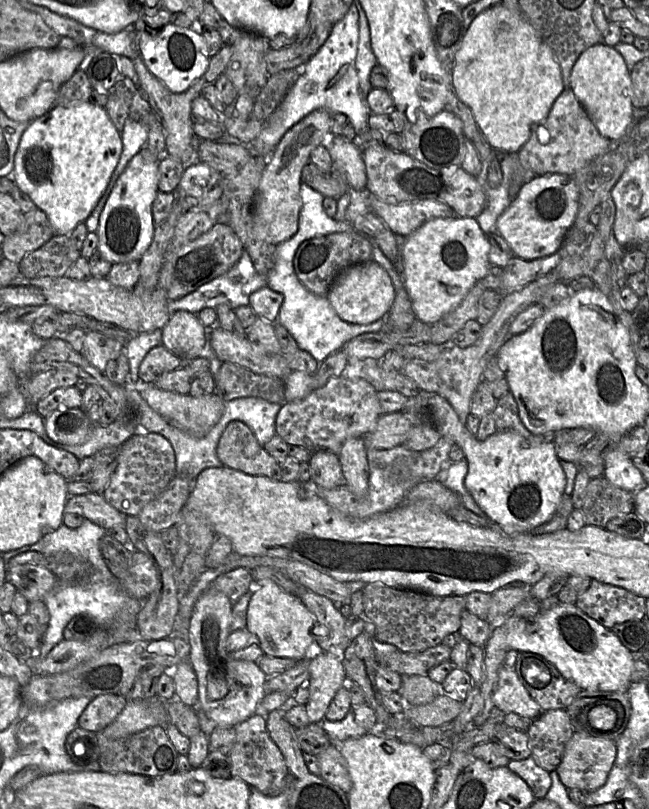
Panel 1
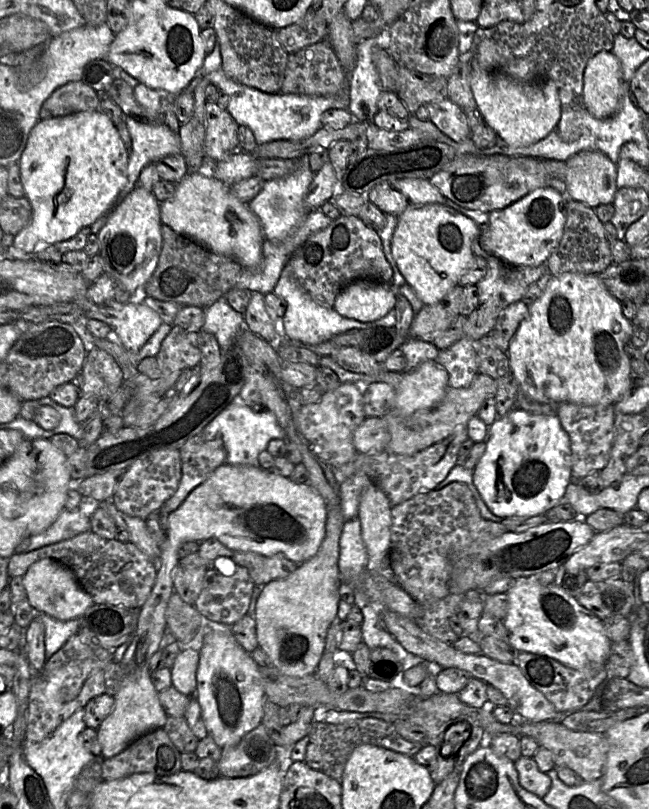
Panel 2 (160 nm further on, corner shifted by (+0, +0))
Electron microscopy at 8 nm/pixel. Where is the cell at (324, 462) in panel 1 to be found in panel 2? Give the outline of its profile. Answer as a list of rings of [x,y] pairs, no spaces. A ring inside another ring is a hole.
[[[340,503],[338,507],[329,507],[328,513],[327,513],[326,525],[325,525],[325,535],[318,552],[309,560],[301,564],[298,564],[295,571],[292,572],[292,574],[290,574],[288,577],[284,579],[275,579],[265,584],[263,589],[261,590],[259,597],[257,598],[254,618],[256,622],[256,636],[257,636],[258,646],[268,656],[270,661],[270,666],[276,668],[279,672],[281,672],[284,675],[292,676],[292,677],[304,677],[307,675],[312,675],[315,673],[318,663],[321,659],[324,646],[325,646],[325,638],[326,638],[327,630],[332,620],[336,617],[338,604],[340,600],[339,585],[341,583],[341,575],[338,569],[338,556],[339,556],[339,539],[340,539],[343,523],[344,523],[344,517],[340,509]]]

